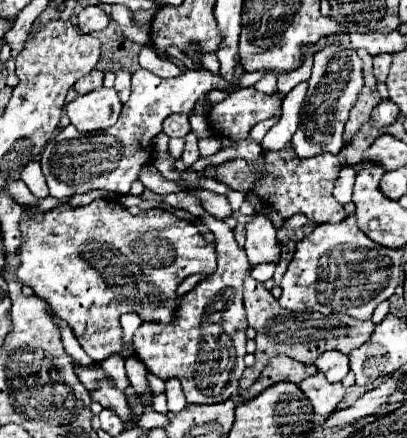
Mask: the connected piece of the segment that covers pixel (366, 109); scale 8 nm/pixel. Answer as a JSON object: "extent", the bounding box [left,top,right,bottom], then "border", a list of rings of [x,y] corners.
{"extent":[344,50,380,142],"border":[[[360,50],[358,56],[364,60],[364,88],[360,90],[350,110],[350,120],[346,122],[346,130],[344,130],[344,142],[352,140],[352,136],[360,130],[360,126],[370,120],[370,112],[380,102],[380,94],[376,92],[376,78],[372,74],[372,56],[364,50]]]}

